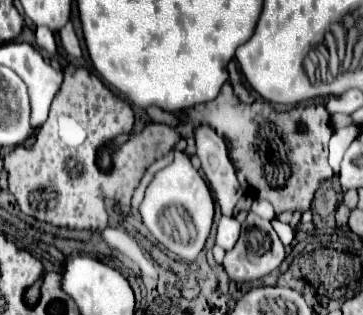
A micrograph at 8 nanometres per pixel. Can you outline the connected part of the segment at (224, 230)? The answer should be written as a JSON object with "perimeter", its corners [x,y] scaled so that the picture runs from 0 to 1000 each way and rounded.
{"perimeter":[[[612,686],[601,705],[601,724],[595,724],[590,775],[606,781],[617,800],[628,800],[656,768],[656,749],[661,749],[661,705],[650,692]]]}

